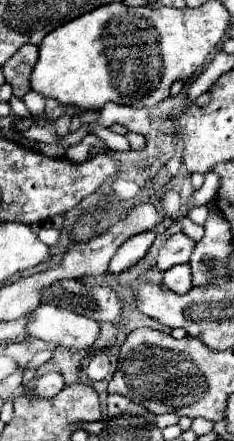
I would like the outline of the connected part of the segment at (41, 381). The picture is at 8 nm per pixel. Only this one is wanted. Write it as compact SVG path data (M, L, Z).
M46 372L36 380L36 386L32 392L40 398L52 398L62 388L64 388L64 378L58 372Z

